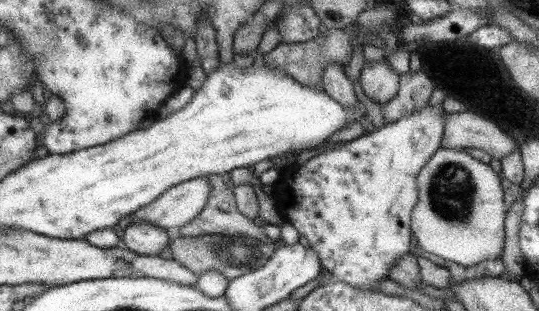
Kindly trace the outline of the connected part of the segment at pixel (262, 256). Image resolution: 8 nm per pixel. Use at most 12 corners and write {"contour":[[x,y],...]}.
{"contour":[[206,234],[171,241],[168,256],[197,276],[233,281],[264,267],[279,240]]}

